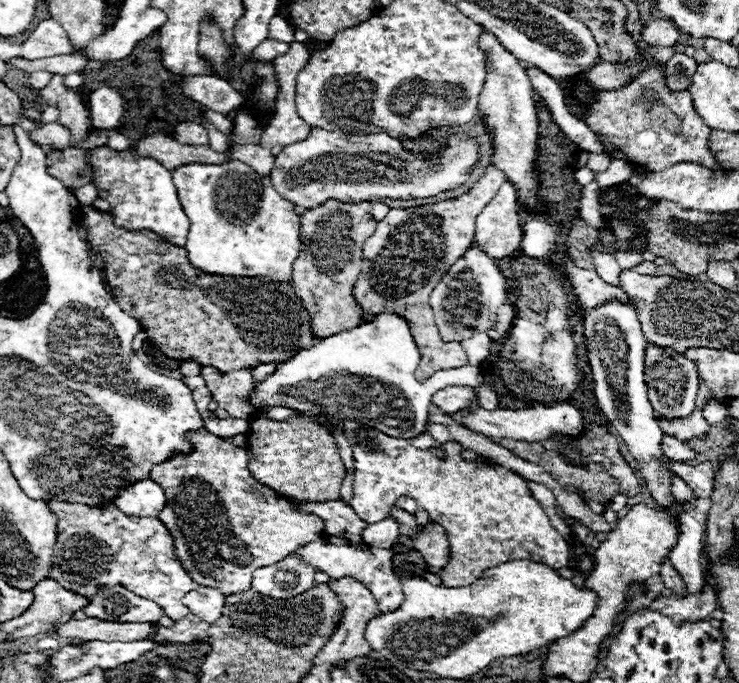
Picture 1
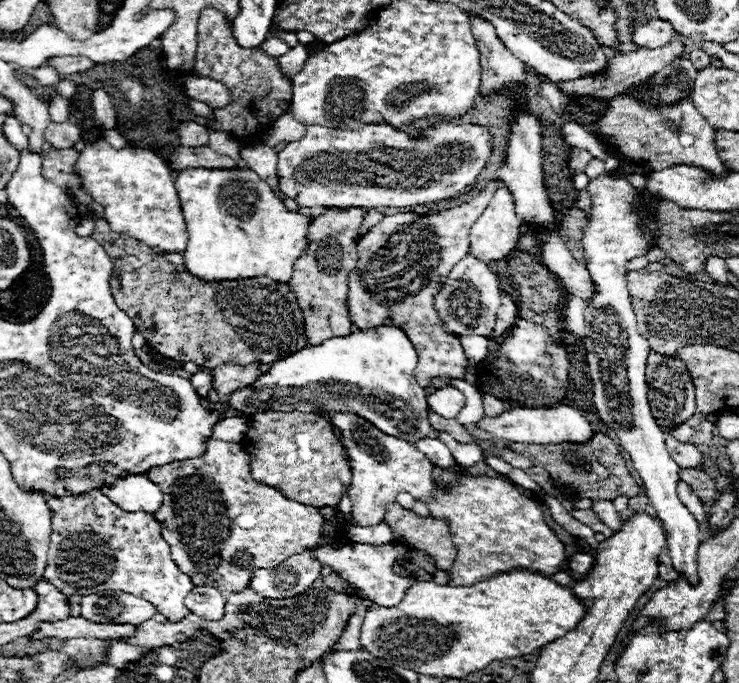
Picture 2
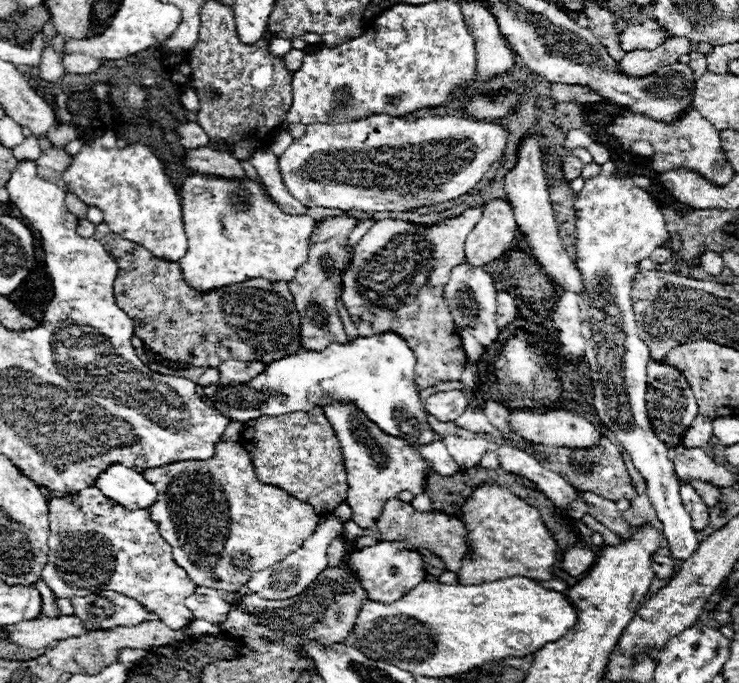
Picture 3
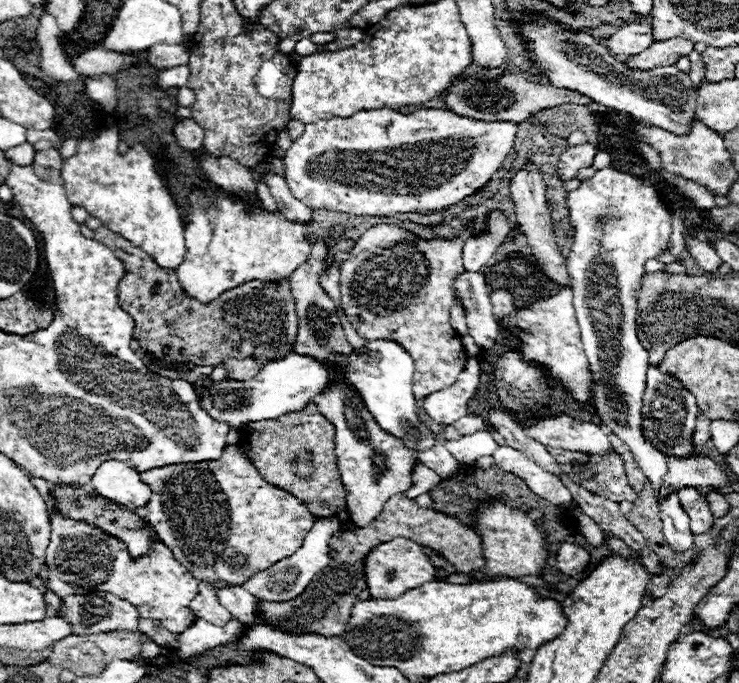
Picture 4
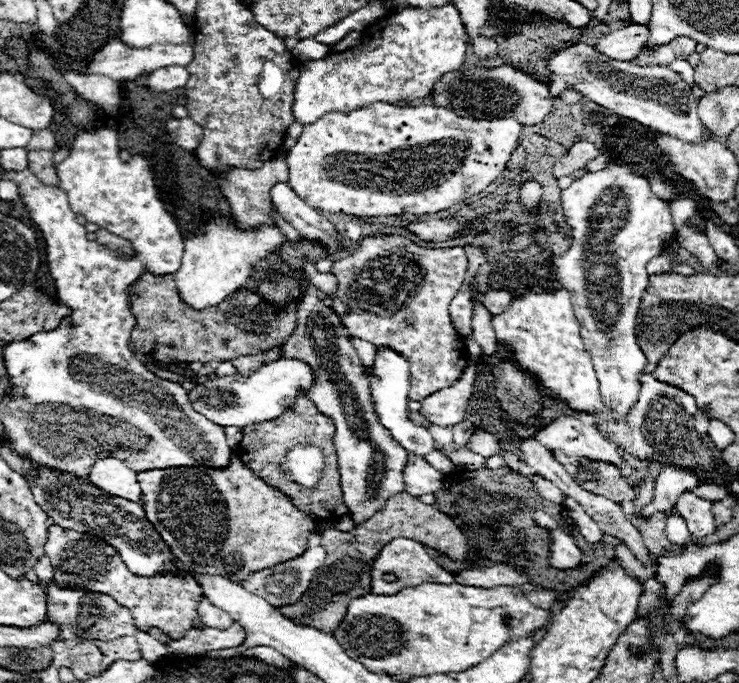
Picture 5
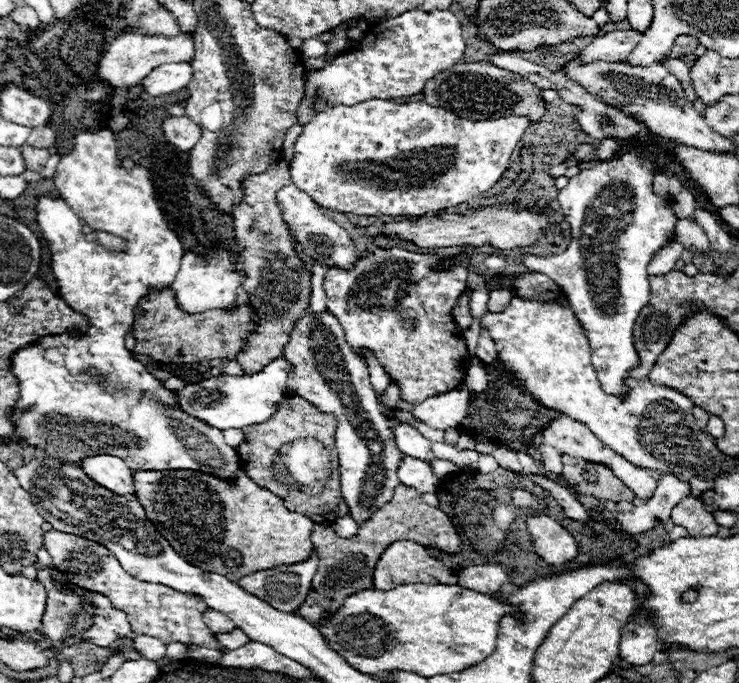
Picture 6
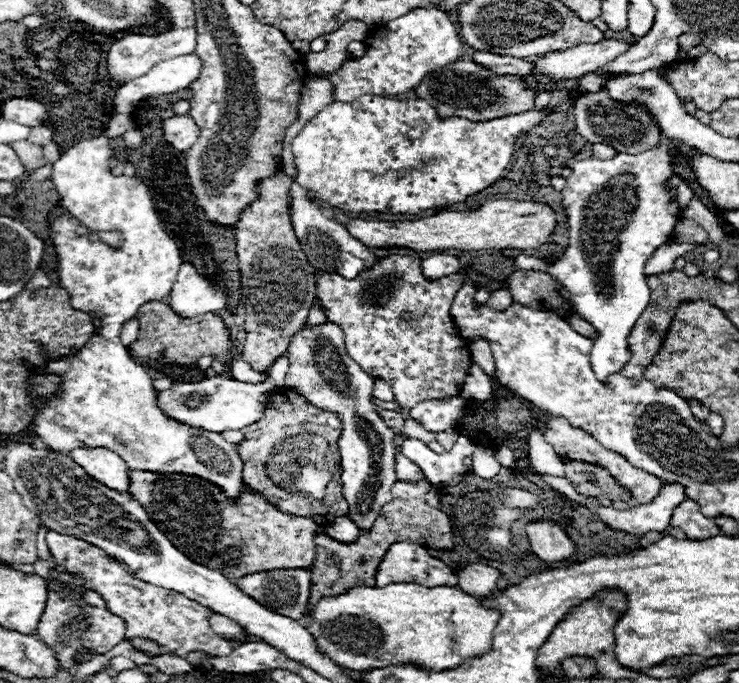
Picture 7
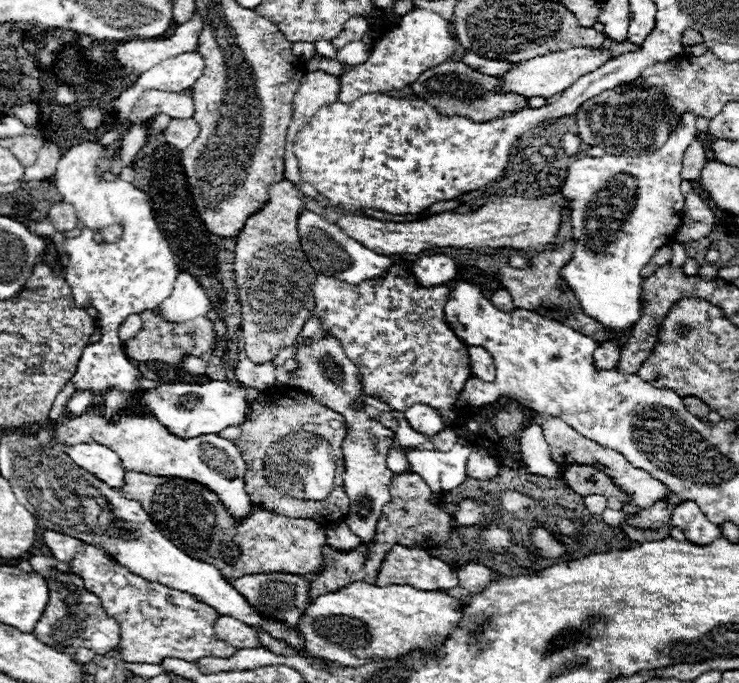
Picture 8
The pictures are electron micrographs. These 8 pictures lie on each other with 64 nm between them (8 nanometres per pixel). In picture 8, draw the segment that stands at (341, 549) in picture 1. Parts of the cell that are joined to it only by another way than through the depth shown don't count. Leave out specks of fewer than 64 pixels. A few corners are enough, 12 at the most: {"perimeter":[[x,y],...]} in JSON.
{"perimeter":[[396,544],[376,586],[458,586],[452,566],[422,548]]}

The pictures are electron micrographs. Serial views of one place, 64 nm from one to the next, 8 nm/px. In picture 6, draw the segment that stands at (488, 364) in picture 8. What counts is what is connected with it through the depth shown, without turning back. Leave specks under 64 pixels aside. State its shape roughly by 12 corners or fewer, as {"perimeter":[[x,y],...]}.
{"perimeter":[[480,330],[476,356],[490,364],[496,360],[494,340]]}

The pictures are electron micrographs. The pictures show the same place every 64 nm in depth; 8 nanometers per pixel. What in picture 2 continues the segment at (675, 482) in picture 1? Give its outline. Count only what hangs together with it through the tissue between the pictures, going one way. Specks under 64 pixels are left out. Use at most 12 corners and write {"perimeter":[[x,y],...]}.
{"perimeter":[[678,482],[680,502],[696,516],[706,520],[700,498],[688,484]]}

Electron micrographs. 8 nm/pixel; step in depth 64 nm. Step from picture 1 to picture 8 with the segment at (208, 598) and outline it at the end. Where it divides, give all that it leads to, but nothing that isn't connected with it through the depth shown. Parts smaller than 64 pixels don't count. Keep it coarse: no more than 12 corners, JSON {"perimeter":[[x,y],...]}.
{"perimeter":[[218,616],[214,632],[234,648],[262,646],[256,630]]}

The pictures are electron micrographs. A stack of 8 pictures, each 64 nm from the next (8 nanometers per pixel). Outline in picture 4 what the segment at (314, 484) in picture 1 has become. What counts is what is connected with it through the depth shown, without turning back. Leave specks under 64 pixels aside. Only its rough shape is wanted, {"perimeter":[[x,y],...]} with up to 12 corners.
{"perimeter":[[304,408],[244,426],[268,484],[314,516],[346,508],[334,426]]}

